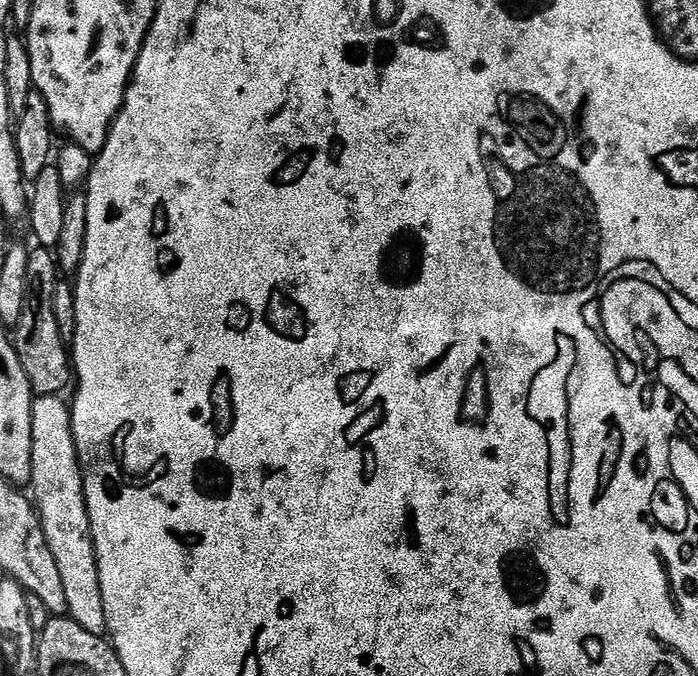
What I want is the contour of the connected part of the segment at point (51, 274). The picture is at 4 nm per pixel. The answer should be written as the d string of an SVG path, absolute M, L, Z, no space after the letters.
M36 246L28 253L26 262L25 297L22 314L14 327L14 339L22 370L30 378L32 395L58 396L74 380L74 369L70 363L70 348L58 330L58 318L54 318L54 290L58 283L58 265L51 247Z

